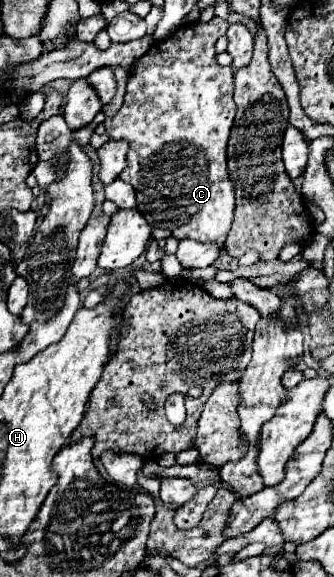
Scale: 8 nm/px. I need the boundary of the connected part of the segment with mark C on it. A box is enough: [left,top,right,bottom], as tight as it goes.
[104,18,236,244]

